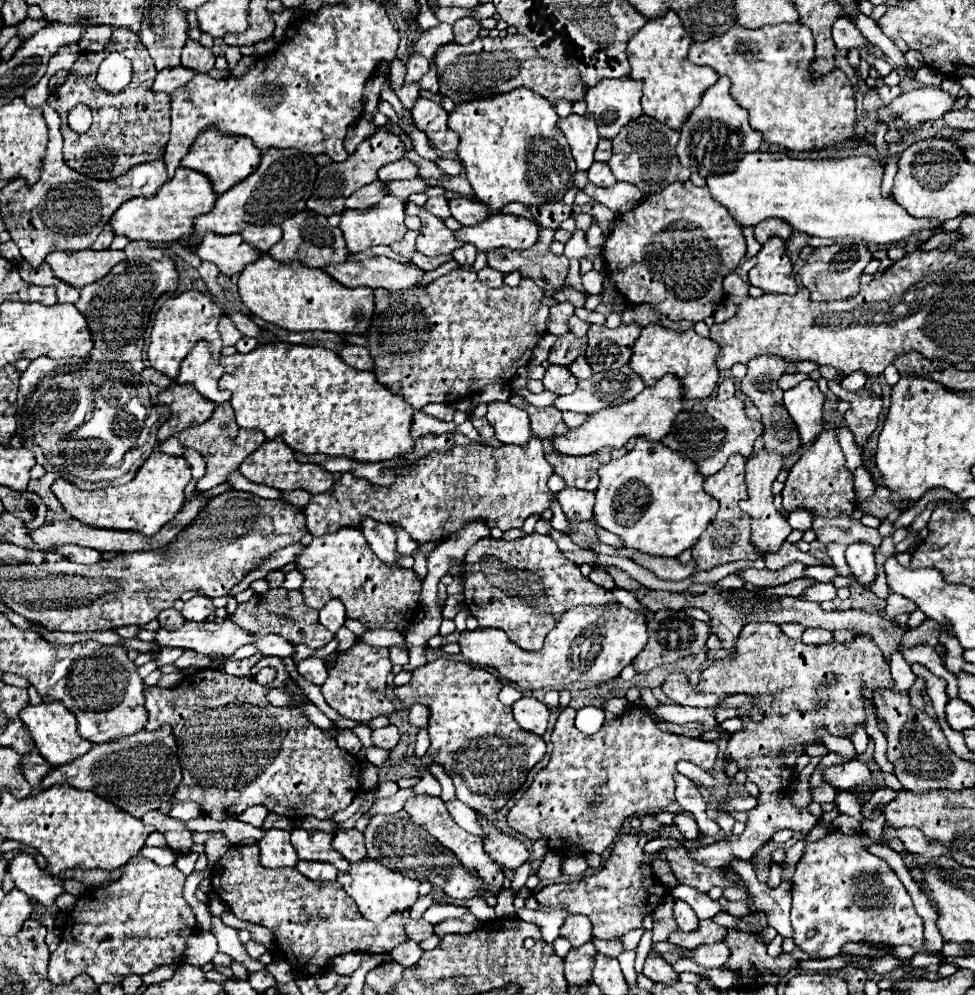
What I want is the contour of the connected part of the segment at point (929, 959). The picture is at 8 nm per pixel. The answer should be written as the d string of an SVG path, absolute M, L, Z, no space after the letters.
M916 953L908 965L912 965L912 967L942 965L942 953Z

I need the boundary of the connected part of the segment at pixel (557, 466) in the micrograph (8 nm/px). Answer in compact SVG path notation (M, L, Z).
M548 449L546 457L548 457L548 463L554 467L554 473L558 473L566 481L566 485L580 487L586 491L598 489L596 471L604 461L596 461L596 453L584 455L584 457L570 457Z

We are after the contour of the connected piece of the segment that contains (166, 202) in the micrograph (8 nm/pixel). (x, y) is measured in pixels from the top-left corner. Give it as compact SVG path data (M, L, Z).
M178 167L174 179L166 181L154 197L130 199L124 205L120 205L110 219L110 225L114 235L124 235L132 241L136 239L146 239L154 243L182 241L192 233L194 219L202 213L208 213L214 201L216 201L216 195L212 193L212 183L208 181L208 177L204 177L198 171Z

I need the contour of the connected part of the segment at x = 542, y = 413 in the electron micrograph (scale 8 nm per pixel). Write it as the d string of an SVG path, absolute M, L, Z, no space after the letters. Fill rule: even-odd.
M512 395L510 403L526 409L526 413L530 417L530 423L532 423L532 435L536 435L536 437L542 437L542 439L546 437L548 439L550 435L560 435L560 433L568 431L568 427L562 421L562 413L556 407L542 407L540 409L540 407L530 405L520 395Z

